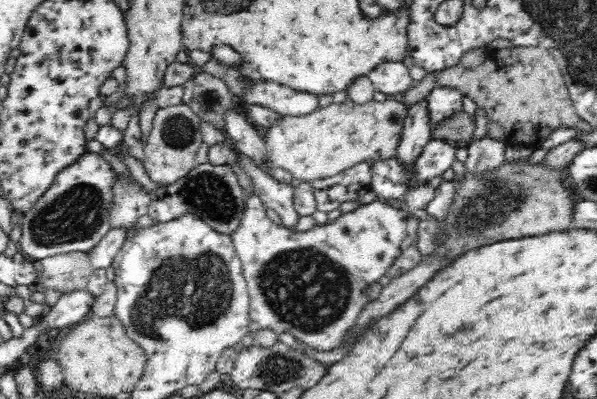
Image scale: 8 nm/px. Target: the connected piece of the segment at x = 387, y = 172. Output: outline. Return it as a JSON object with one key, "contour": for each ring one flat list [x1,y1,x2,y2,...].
{"contour":[[432,139,423,147,423,150,413,159,411,164,402,162,397,156,377,160,372,167,369,189,374,190,377,197,386,199,386,201,406,201,410,191,424,187,424,185,436,185,442,175,450,176,452,163,456,159,456,150,456,144]]}

